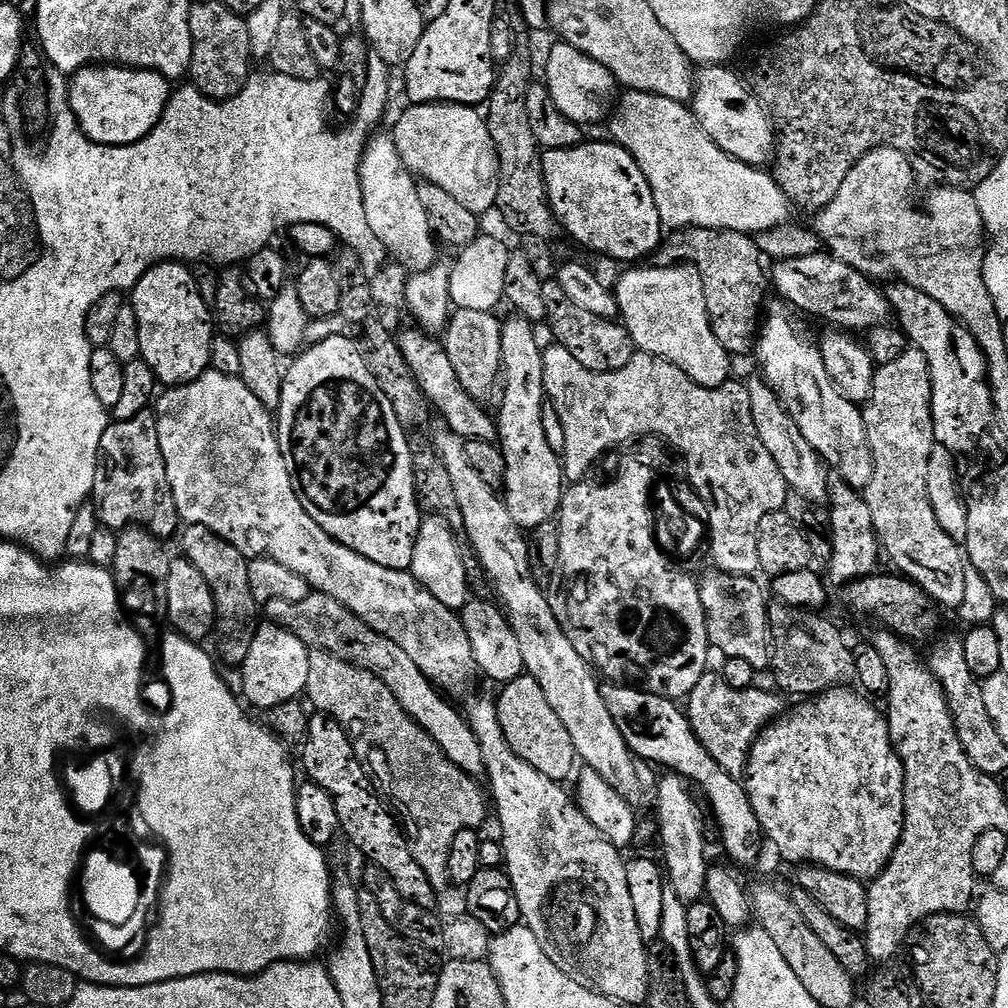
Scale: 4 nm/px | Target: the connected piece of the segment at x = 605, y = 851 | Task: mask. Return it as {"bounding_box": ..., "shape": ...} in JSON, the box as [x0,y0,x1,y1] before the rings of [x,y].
{"bounding_box":[466,699,650,1006],"shape":[[[491,699],[466,708],[468,725],[482,746],[482,758],[486,780],[492,783],[490,798],[494,803],[494,816],[500,819],[500,832],[504,835],[504,860],[506,871],[518,894],[520,919],[534,930],[534,938],[550,954],[550,962],[557,964],[566,974],[574,975],[576,966],[580,976],[576,979],[587,988],[621,1000],[625,1006],[648,1003],[650,987],[649,945],[638,930],[638,918],[634,918],[634,901],[630,899],[630,886],[626,882],[628,865],[621,849],[615,848],[586,818],[586,814],[574,799],[573,793],[564,789],[563,783],[538,774],[506,742],[506,734],[498,722],[495,703]]]}

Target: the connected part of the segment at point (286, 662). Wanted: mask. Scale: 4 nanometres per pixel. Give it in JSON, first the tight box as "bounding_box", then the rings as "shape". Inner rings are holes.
{"bounding_box":[242,623,310,710],"shape":[[[261,623],[256,629],[256,637],[250,646],[250,654],[246,654],[242,665],[244,673],[243,699],[249,705],[252,703],[256,708],[271,710],[277,708],[279,704],[285,704],[291,700],[303,697],[308,687],[308,679],[310,678],[309,651],[308,645],[302,643],[298,637],[290,634],[286,629],[280,628],[277,624]]]}

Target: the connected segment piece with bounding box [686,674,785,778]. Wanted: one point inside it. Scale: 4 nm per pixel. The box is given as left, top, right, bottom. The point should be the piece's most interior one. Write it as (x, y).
(727, 720)

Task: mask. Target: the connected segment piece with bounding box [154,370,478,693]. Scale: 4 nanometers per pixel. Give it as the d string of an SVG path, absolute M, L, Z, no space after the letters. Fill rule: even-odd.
M209 370L197 380L177 384L165 392L168 393L165 396L163 393L154 404L158 442L162 446L170 490L185 525L197 524L206 526L206 530L214 530L214 534L226 538L230 546L249 558L268 556L274 562L282 562L282 566L294 570L298 578L306 578L311 591L342 602L342 606L346 606L346 610L353 612L366 626L398 642L408 657L414 658L418 670L422 670L422 674L426 674L426 678L445 693L460 692L471 686L472 679L478 676L478 667L459 611L442 606L430 590L416 581L411 571L390 570L386 566L378 566L378 562L370 562L370 558L362 558L362 554L330 538L330 534L326 534L326 530L306 514L292 485L290 470L286 470L286 458L282 458L273 413L262 406L254 394L250 394L240 377Z

